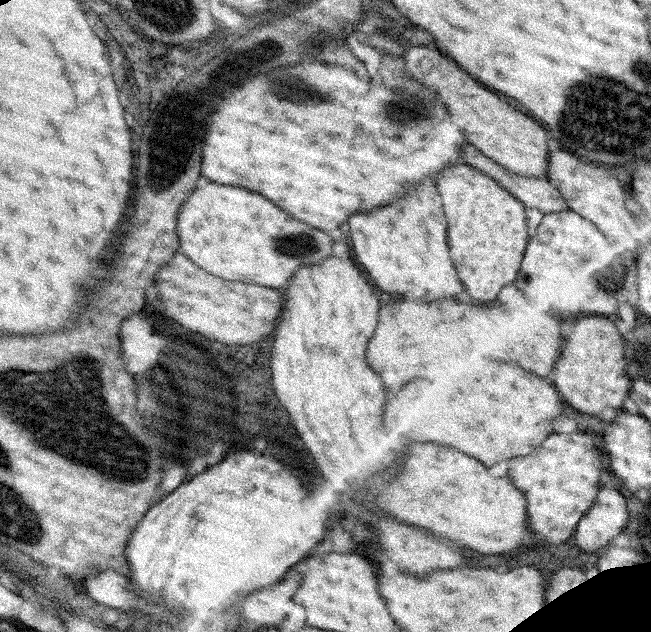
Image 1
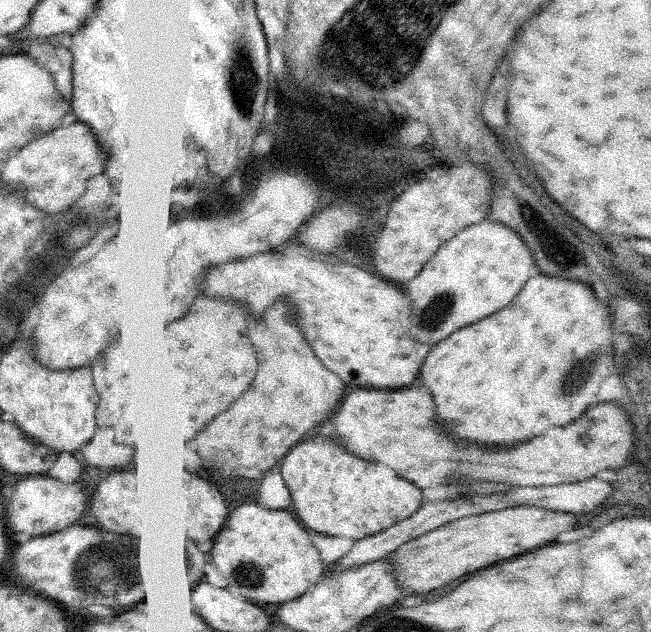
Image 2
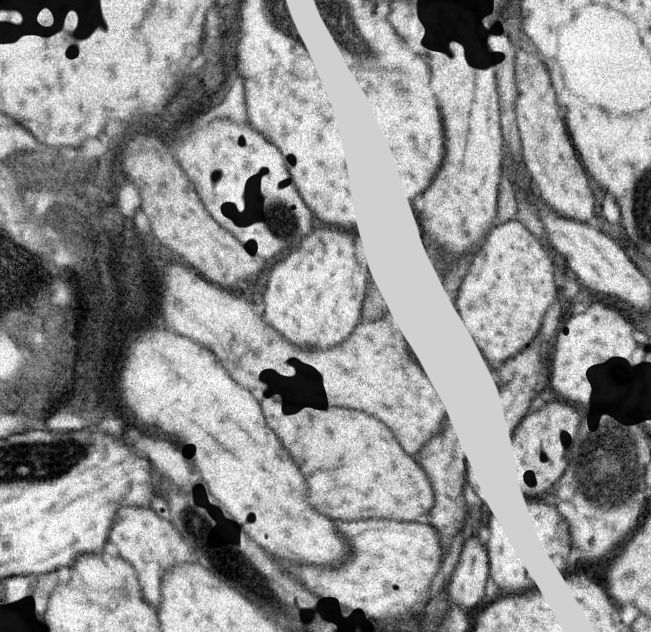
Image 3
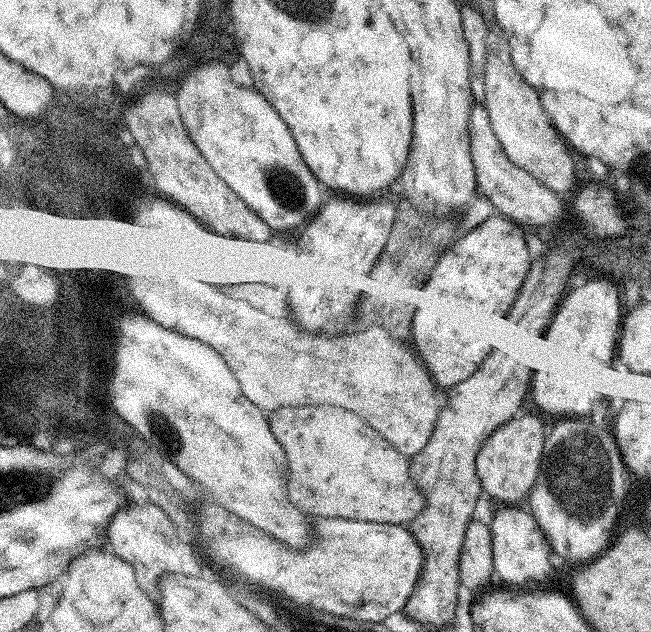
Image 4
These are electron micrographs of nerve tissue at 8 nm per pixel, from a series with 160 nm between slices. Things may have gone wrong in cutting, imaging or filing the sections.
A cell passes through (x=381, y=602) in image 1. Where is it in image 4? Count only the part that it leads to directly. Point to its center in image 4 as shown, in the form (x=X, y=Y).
(x=144, y=535)

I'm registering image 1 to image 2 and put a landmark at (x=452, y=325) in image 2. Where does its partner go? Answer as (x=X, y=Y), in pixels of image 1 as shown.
(x=272, y=222)

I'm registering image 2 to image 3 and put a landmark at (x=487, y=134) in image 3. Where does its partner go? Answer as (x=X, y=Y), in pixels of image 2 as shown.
(x=512, y=467)

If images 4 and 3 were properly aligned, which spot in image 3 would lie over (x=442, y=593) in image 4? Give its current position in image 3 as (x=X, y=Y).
(x=440, y=586)

